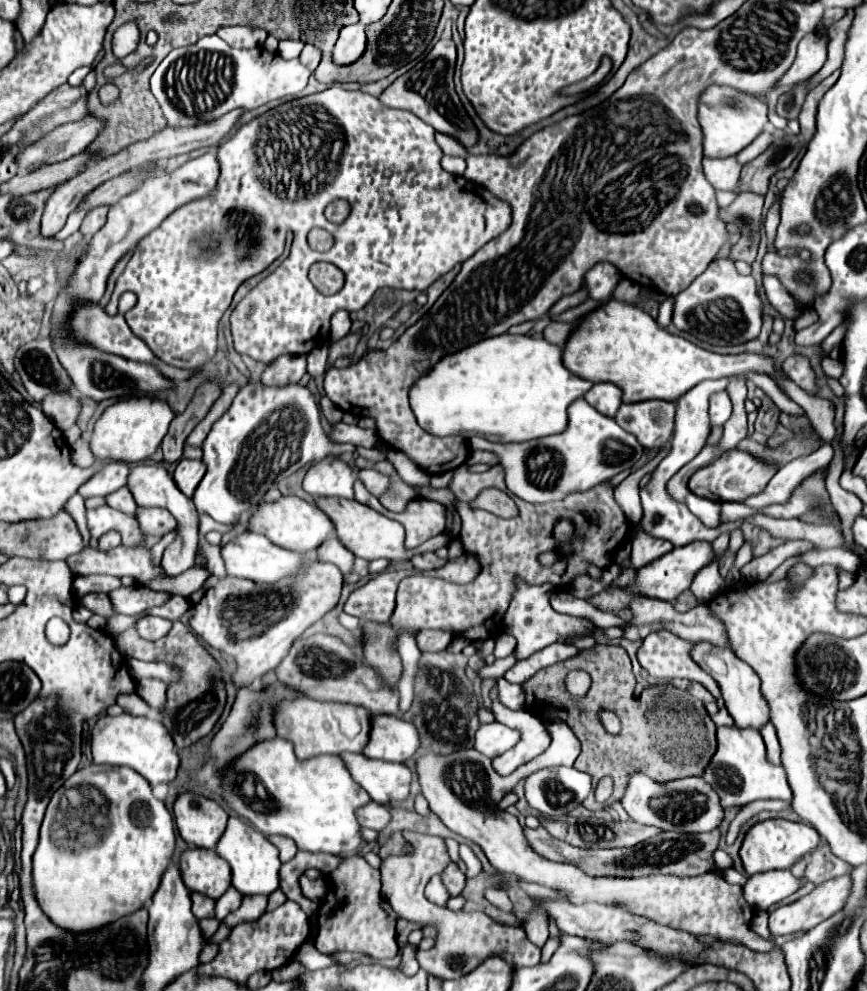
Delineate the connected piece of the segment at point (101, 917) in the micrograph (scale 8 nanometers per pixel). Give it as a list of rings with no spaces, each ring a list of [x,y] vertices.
[[[90,764],[82,770],[78,770],[56,794],[58,794],[58,798],[52,798],[50,804],[48,804],[48,810],[46,810],[46,816],[44,816],[44,822],[42,822],[42,828],[40,828],[40,842],[38,842],[38,848],[34,852],[34,860],[32,860],[34,890],[36,890],[36,898],[38,898],[38,904],[44,910],[44,914],[50,916],[50,920],[54,924],[62,926],[62,928],[82,932],[82,930],[100,928],[104,924],[110,924],[110,922],[142,908],[144,902],[150,900],[152,894],[156,892],[156,888],[160,884],[160,878],[162,878],[164,870],[168,868],[172,852],[174,852],[174,840],[176,840],[172,814],[166,810],[166,806],[160,800],[154,798],[150,784],[138,772],[130,770],[128,766],[96,766],[96,764]]]

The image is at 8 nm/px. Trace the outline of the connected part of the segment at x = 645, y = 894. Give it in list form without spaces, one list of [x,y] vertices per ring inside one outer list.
[[[546,720],[546,730],[552,736],[550,748],[530,760],[528,764],[516,768],[510,776],[500,776],[492,768],[492,760],[480,754],[478,750],[458,750],[448,756],[428,754],[422,756],[416,764],[418,778],[422,784],[422,794],[430,804],[430,810],[456,834],[476,842],[494,870],[502,874],[514,874],[518,880],[534,882],[540,886],[548,886],[564,900],[574,904],[582,902],[604,902],[626,908],[626,912],[650,918],[658,924],[680,928],[690,934],[708,934],[718,938],[720,942],[736,942],[744,944],[756,952],[768,952],[774,948],[772,942],[760,938],[750,930],[750,922],[754,918],[754,908],[744,900],[742,886],[728,884],[722,874],[700,874],[694,878],[680,876],[644,876],[644,878],[592,878],[586,876],[572,864],[550,862],[536,854],[532,846],[526,842],[524,826],[518,822],[514,814],[498,808],[498,802],[512,792],[512,788],[534,774],[534,770],[552,768],[552,766],[572,766],[580,754],[580,742],[574,732],[560,720]]]

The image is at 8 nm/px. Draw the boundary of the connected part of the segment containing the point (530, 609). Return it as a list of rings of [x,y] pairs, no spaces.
[[[518,584],[518,592],[514,594],[506,614],[504,614],[504,630],[508,634],[512,634],[518,644],[516,644],[516,650],[514,650],[514,656],[516,660],[522,660],[522,658],[528,658],[530,654],[534,654],[536,650],[556,642],[562,634],[568,634],[568,628],[572,626],[574,622],[574,616],[566,616],[566,614],[558,614],[548,598],[550,598],[550,592],[554,590],[552,584],[538,584],[538,586],[528,586],[528,584]]]

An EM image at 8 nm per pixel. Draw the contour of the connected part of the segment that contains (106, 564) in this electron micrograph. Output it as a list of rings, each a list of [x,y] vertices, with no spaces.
[[[116,546],[108,552],[84,548],[80,554],[74,554],[66,560],[74,574],[90,576],[90,574],[108,574],[108,576],[130,576],[138,584],[148,584],[158,576],[166,576],[162,566],[152,562],[152,550],[146,546],[128,548]]]

